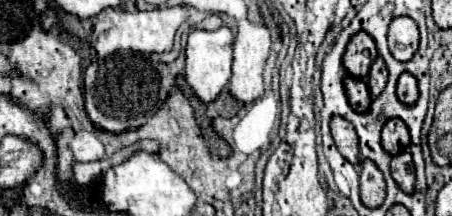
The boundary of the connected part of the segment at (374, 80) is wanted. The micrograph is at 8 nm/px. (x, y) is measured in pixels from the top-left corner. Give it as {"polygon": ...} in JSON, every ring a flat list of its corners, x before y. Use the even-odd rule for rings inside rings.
{"polygon":[[376,57,376,61,372,63,372,67,368,71,368,79,366,79,372,97,376,97,376,95,382,93,382,89,386,87,386,79,388,79,388,69,384,65,384,59]]}

